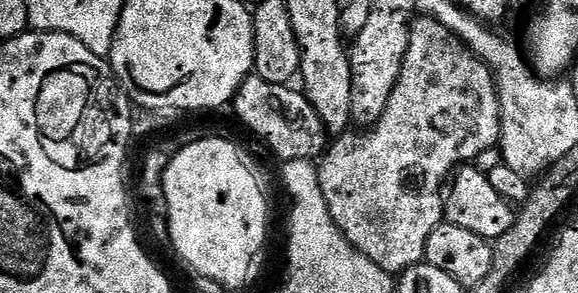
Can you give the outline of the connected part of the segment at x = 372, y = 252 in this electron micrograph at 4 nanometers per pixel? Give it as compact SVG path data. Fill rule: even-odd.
M418 16L409 27L407 55L403 71L399 71L399 83L395 83L395 91L391 91L387 111L383 111L379 123L365 132L340 134L317 165L319 187L339 231L384 273L400 275L413 265L422 264L431 231L445 221L443 190L447 182L459 167L473 163L481 152L498 148L500 127L500 99L488 65L447 27L434 18Z

